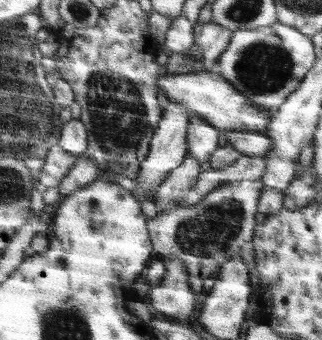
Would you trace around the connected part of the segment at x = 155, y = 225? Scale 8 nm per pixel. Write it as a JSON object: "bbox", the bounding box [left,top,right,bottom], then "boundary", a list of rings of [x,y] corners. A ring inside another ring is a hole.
{"bbox":[149,179,263,280],"boundary":[[[260,179],[234,180],[206,194],[201,203],[159,212],[149,222],[158,258],[164,262],[170,254],[176,254],[183,261],[187,275],[199,276],[202,280],[214,278],[213,274],[232,258],[243,258],[246,265],[255,268],[255,214],[263,190]]]}

